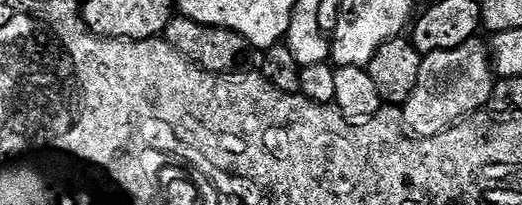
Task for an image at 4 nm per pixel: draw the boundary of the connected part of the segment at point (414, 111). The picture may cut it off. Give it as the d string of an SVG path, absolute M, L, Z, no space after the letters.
M476 38L453 50L429 52L423 56L421 74L413 94L401 105L403 123L408 133L416 137L436 136L452 124L487 108L497 76L488 45Z

